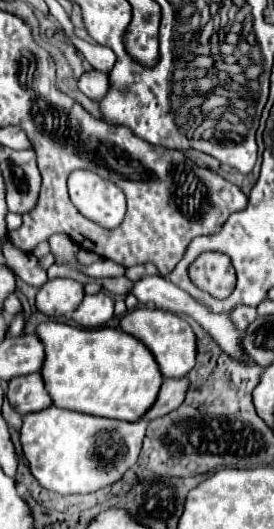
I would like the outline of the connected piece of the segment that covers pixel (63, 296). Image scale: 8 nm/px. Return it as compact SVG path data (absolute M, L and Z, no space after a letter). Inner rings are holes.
M51 279L37 293L37 309L49 317L73 313L85 297L83 285L73 279Z

